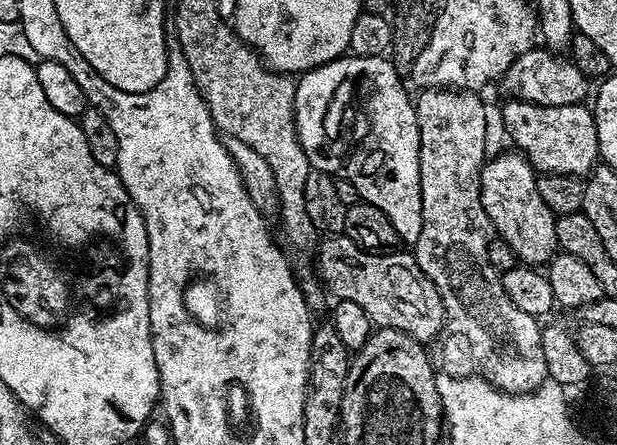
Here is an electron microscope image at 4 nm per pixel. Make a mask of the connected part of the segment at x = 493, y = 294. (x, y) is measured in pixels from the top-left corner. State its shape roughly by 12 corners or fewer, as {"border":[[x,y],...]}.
{"border":[[416,94],[417,266],[445,308],[440,372],[547,380],[542,326],[489,262],[486,102]]}

